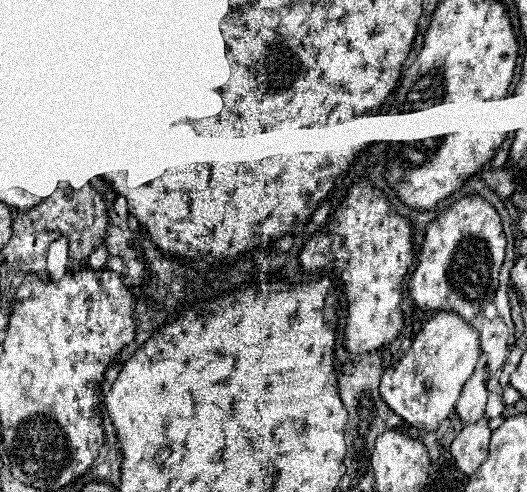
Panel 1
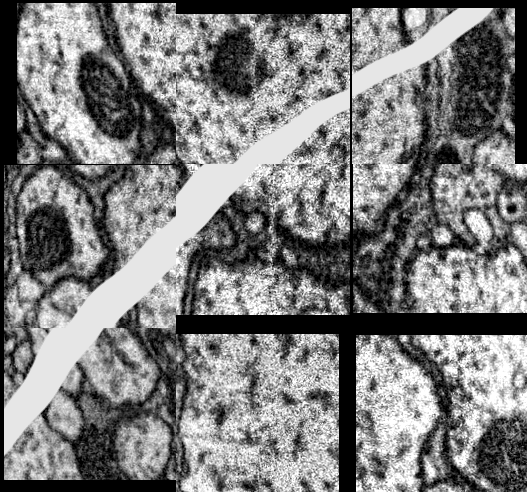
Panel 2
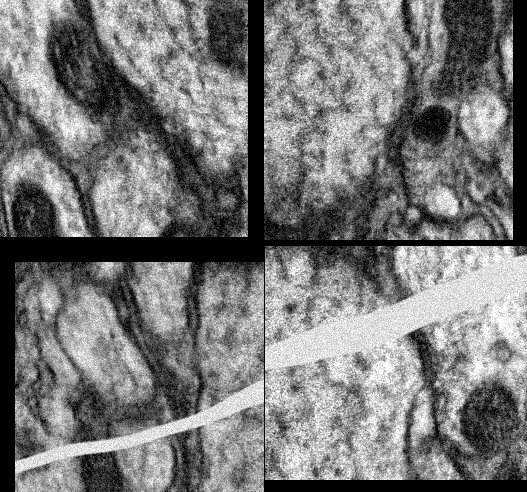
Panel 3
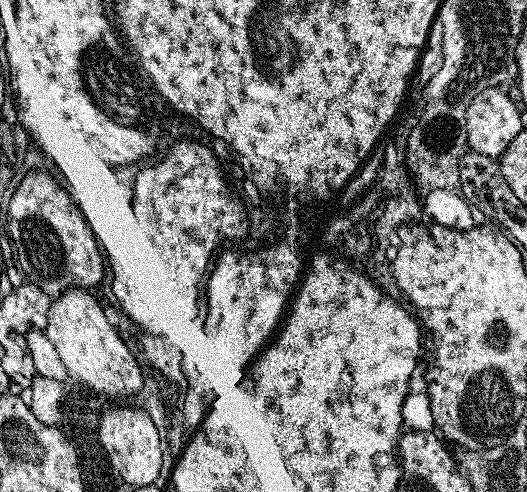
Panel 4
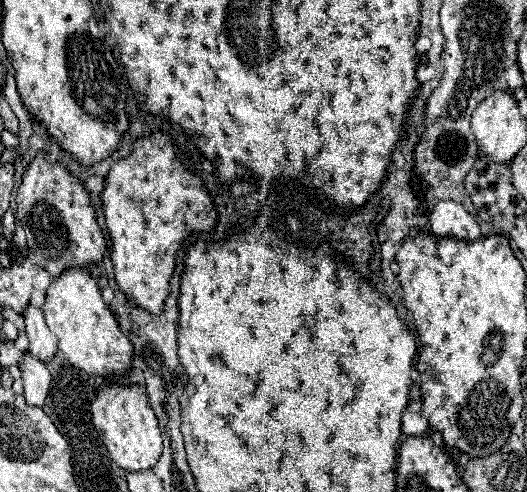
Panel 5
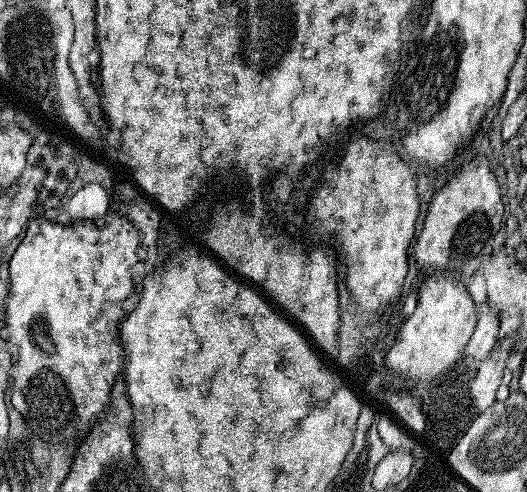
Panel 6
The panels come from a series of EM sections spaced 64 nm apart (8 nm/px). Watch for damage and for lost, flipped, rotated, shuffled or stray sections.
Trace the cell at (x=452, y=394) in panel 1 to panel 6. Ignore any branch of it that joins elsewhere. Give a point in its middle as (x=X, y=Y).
(x=431, y=340)

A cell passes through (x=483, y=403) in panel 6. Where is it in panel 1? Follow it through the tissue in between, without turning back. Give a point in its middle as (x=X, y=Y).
(x=471, y=447)

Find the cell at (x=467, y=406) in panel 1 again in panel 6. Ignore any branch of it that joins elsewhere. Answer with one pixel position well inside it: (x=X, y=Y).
(x=484, y=341)

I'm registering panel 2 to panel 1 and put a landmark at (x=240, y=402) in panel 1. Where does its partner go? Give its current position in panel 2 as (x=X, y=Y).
(x=281, y=411)

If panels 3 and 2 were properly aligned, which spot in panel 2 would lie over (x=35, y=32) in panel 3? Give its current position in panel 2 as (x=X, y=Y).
(x=62, y=54)

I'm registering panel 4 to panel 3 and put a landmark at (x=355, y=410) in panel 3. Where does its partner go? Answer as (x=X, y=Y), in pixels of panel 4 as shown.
(x=348, y=394)

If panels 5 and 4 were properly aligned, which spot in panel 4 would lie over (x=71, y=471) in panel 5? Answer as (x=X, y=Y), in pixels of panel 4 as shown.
(x=79, y=479)

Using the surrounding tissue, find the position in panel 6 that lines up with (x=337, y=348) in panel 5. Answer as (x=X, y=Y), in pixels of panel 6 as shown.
(x=200, y=334)

